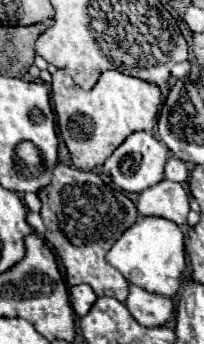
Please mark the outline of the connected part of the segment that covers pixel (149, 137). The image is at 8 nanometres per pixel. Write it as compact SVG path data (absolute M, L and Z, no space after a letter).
M133 132L103 164L103 172L113 180L113 184L129 194L139 194L163 180L163 166L169 158L169 148L161 144L153 132Z

